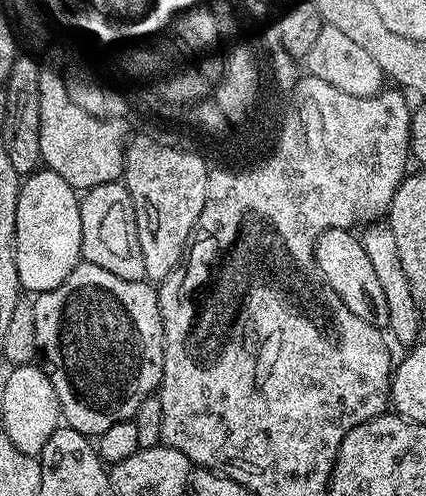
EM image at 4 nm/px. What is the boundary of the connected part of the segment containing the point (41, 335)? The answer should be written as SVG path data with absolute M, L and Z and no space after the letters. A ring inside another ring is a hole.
M83 260L60 288L37 295L33 303L38 353L59 397L65 425L81 434L97 436L112 424L131 421L140 404L162 384L164 328L157 289L146 280L120 280L120 276Z

